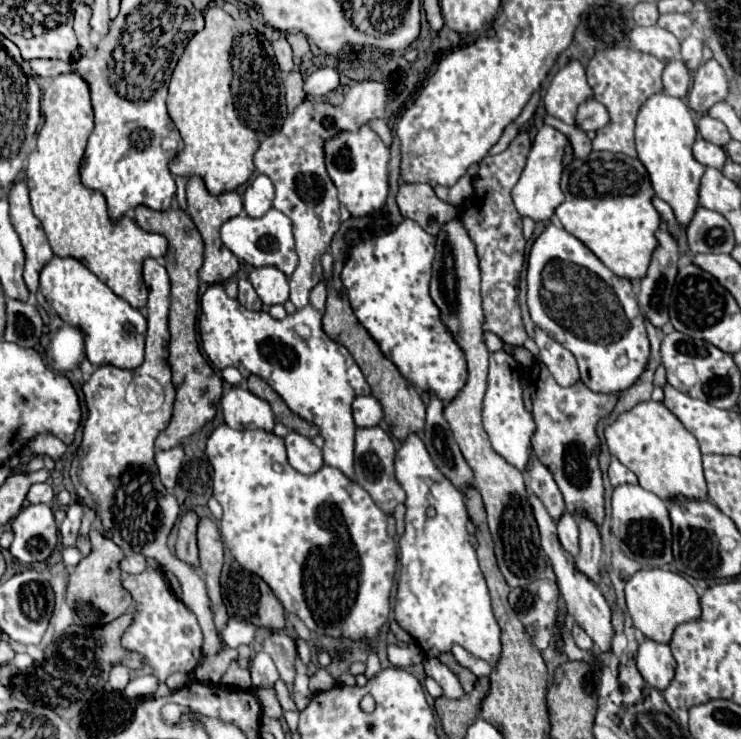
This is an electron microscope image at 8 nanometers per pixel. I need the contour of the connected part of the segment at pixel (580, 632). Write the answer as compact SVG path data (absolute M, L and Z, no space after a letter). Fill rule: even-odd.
M574 623L574 629L572 629L572 635L574 635L574 641L576 641L576 645L580 647L580 649L592 649L592 645L594 645L594 641L592 641L592 637L580 627L580 625L576 625Z

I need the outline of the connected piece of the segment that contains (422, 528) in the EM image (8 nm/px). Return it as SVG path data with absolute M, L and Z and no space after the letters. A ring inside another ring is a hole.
M410 435L400 451L396 453L396 475L398 483L406 491L406 531L398 541L400 549L400 577L396 585L394 595L394 619L396 623L408 631L424 655L428 657L440 657L442 653L450 653L454 645L464 647L468 653L472 653L476 659L484 659L490 665L496 665L502 653L500 645L500 627L494 619L492 607L490 607L490 595L484 581L484 575L478 567L476 551L470 545L470 535L466 531L466 505L464 495L440 475L438 467L432 463L422 439L418 435ZM428 507L434 507L436 515L430 517L426 513Z

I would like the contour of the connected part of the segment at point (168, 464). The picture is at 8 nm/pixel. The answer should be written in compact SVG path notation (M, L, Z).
M182 445L172 447L168 451L158 451L156 453L156 463L158 463L158 469L160 469L160 479L162 479L164 487L168 487L168 491L172 491L174 485L176 485L176 477L178 477L182 459L184 459Z

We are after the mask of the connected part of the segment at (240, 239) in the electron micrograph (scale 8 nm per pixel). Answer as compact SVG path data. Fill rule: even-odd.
M270 209L262 217L254 219L248 215L236 215L222 225L222 243L242 261L264 267L272 265L280 269L286 277L290 277L298 265L298 255L294 251L294 237L292 237L292 221L278 209Z

